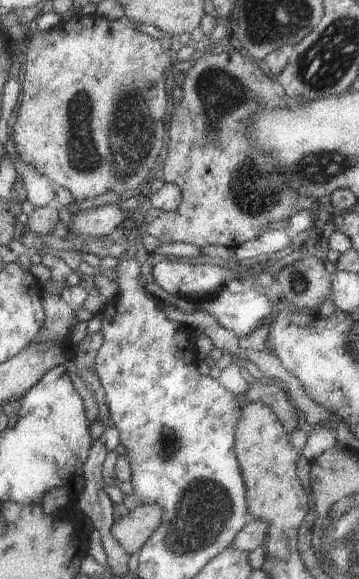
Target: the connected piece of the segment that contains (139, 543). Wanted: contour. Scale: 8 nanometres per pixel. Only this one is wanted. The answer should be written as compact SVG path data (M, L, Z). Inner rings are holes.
M141 504L124 517L116 517L111 533L128 555L139 553L144 545L158 533L164 511L158 505Z

